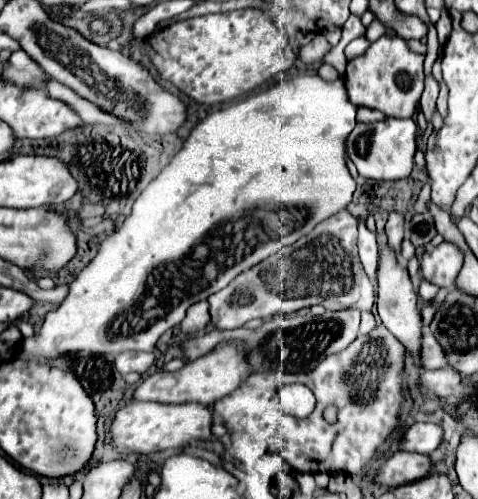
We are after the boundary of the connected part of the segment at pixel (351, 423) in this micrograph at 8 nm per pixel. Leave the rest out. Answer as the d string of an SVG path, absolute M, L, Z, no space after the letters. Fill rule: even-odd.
M385 325L375 327L369 335L359 335L347 349L341 353L333 353L325 357L313 371L307 373L291 373L291 383L303 383L307 385L313 395L317 397L315 411L305 417L297 419L291 417L279 409L273 407L271 399L275 395L275 385L273 389L267 389L269 375L267 373L257 373L249 377L241 389L235 393L229 393L221 401L215 403L215 413L217 417L231 429L231 431L243 431L251 435L257 441L265 443L265 449L269 453L281 455L287 465L299 473L345 473L349 477L361 475L365 467L377 457L377 449L389 439L389 435L399 427L399 409L405 403L403 395L403 369L405 369L405 347L385 329ZM335 405L337 407L337 421L327 423L323 417L323 411Z

